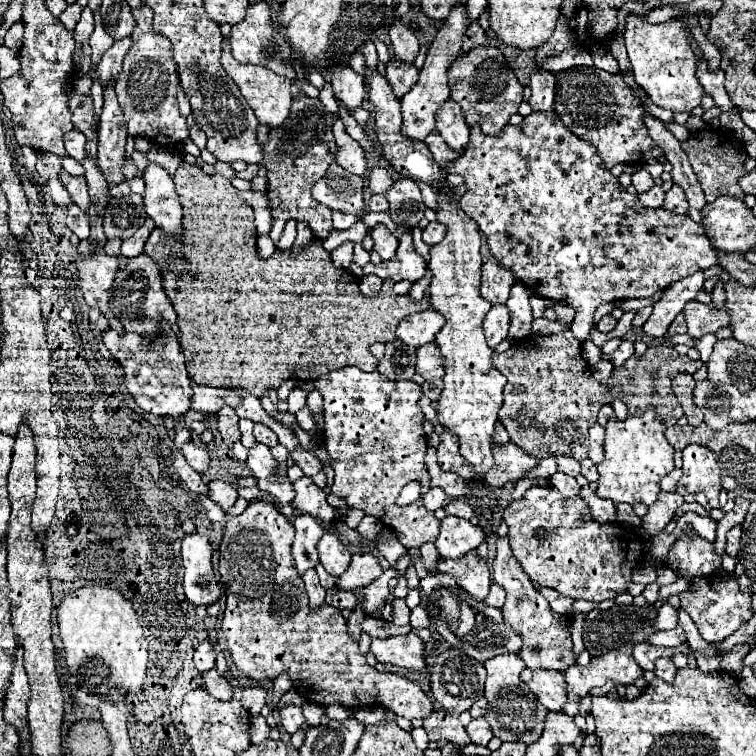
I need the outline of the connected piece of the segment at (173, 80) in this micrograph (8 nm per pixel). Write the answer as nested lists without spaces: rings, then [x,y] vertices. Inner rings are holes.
[[[149,7],[133,9],[133,19],[135,19],[135,31],[131,33],[133,37],[133,47],[127,51],[123,59],[123,69],[117,77],[115,83],[115,93],[119,97],[119,105],[123,109],[129,135],[145,135],[157,145],[167,145],[165,149],[179,149],[181,143],[189,137],[189,127],[185,123],[185,117],[181,117],[179,107],[177,107],[177,89],[179,89],[179,75],[177,75],[177,65],[173,61],[173,51],[171,43],[153,31],[151,21],[153,21],[153,11]]]

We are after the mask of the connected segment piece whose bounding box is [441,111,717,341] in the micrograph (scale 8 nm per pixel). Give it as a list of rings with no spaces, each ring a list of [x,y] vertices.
[[[537,111],[537,113],[531,113],[523,119],[521,125],[507,125],[501,129],[499,137],[489,137],[484,135],[479,125],[473,125],[471,127],[471,137],[469,137],[469,145],[465,149],[465,153],[461,155],[459,161],[455,163],[445,163],[445,167],[441,167],[443,171],[447,173],[459,173],[463,179],[465,179],[465,185],[467,185],[467,193],[461,197],[461,209],[479,223],[479,229],[483,231],[483,235],[487,237],[487,245],[489,245],[489,251],[491,255],[495,255],[495,259],[499,261],[501,267],[505,269],[511,269],[515,279],[521,281],[523,285],[527,285],[535,295],[539,297],[545,297],[545,299],[551,299],[551,301],[557,301],[557,303],[563,303],[563,305],[571,305],[575,309],[575,319],[571,323],[571,331],[573,335],[579,339],[579,341],[585,341],[589,337],[589,329],[593,325],[593,313],[595,309],[601,305],[601,303],[609,303],[609,301],[625,301],[625,299],[645,299],[645,297],[651,297],[655,295],[657,291],[669,287],[671,283],[687,277],[687,275],[693,275],[695,271],[699,269],[709,269],[713,265],[717,265],[717,251],[713,249],[711,241],[707,239],[705,235],[705,229],[701,225],[697,225],[695,221],[691,221],[689,215],[677,215],[677,213],[669,213],[667,209],[647,209],[645,207],[645,213],[641,209],[637,209],[639,201],[637,201],[637,195],[631,195],[627,193],[625,189],[621,189],[617,177],[613,177],[601,163],[601,157],[597,155],[597,149],[579,139],[577,135],[573,135],[565,125],[563,121],[553,113],[553,111]]]

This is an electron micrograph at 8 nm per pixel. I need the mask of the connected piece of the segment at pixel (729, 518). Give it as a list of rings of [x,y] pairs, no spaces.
[[[739,497],[739,499],[735,499],[733,511],[725,513],[725,517],[717,523],[717,541],[713,543],[715,553],[719,553],[719,555],[725,553],[725,533],[727,533],[731,527],[743,523],[743,519],[745,519],[745,515],[747,515],[747,509],[749,509],[749,501]]]

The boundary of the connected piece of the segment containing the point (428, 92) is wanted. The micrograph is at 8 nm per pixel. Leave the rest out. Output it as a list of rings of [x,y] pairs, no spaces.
[[[461,5],[451,9],[445,25],[441,27],[441,31],[437,33],[435,41],[431,43],[431,49],[429,49],[427,59],[425,59],[425,65],[421,69],[419,81],[415,83],[413,91],[407,93],[401,99],[401,113],[403,113],[403,129],[401,129],[401,133],[405,137],[409,137],[409,139],[423,141],[435,129],[435,111],[439,109],[441,103],[447,101],[447,97],[451,93],[447,71],[453,65],[453,59],[461,55],[461,39],[463,39],[465,31],[467,31],[467,15],[465,13],[467,13],[467,9],[461,7]]]

